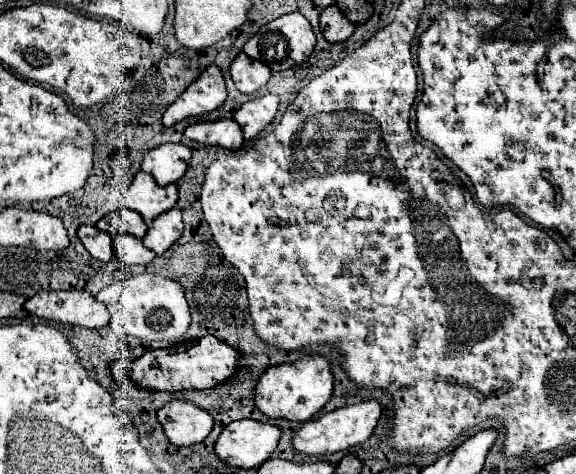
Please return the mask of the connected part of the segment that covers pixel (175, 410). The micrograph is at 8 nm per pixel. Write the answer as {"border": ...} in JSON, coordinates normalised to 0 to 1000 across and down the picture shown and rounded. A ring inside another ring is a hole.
{"border":[[[307,842],[293,846],[273,867],[273,888],[280,892],[293,935],[307,943],[349,935],[370,905],[370,884],[359,867]]]}

